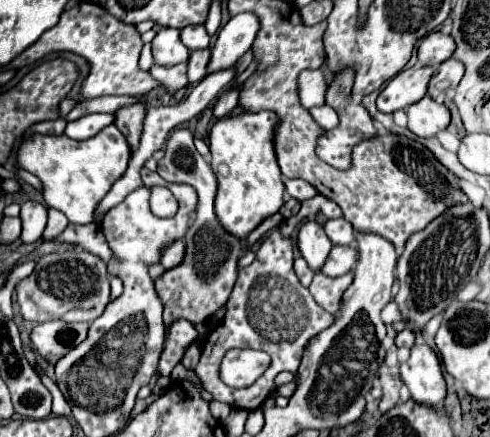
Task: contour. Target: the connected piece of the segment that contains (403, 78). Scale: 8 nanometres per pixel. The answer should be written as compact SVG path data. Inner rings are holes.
M412 67L400 71L378 95L378 109L382 113L394 113L398 109L408 109L412 103L420 101L426 95L428 81L434 73L434 67Z

